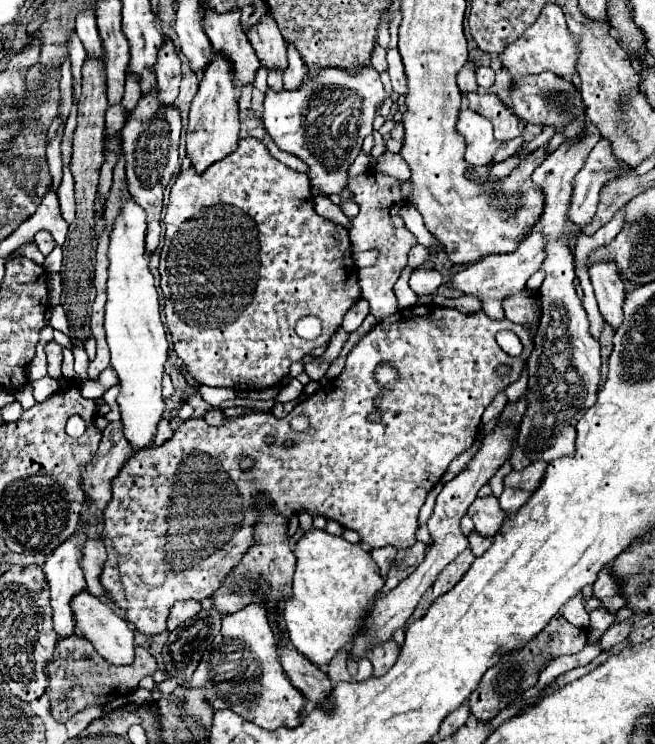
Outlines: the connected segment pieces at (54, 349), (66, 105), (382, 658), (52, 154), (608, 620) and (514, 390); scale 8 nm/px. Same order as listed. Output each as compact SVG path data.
M49 341L45 345L45 353L47 353L47 363L49 363L49 375L59 379L61 377L61 361L63 361L61 345L55 341Z
M65 57L63 65L61 65L61 117L63 117L63 123L69 115L69 109L71 109L71 93L73 93L73 73L71 73L71 61L69 57Z
M393 639L379 643L369 655L369 659L373 663L373 675L387 673L393 667L393 663L397 661L397 657L399 657L399 645Z
M61 125L61 129L59 129L57 137L55 137L55 139L49 143L49 147L47 147L47 159L49 159L51 177L53 177L53 189L57 189L59 183L61 183L61 149L59 149L59 145L61 145L61 135L63 135L63 125Z
M599 607L599 609L593 609L589 613L589 617L591 617L591 621L589 621L587 631L589 631L589 643L593 643L593 641L599 641L601 635L605 633L605 629L609 629L613 625L615 613L609 613L607 609Z
M523 371L521 379L511 383L507 389L505 389L505 395L507 395L507 403L515 403L517 399L521 399L521 395L527 391L527 371Z

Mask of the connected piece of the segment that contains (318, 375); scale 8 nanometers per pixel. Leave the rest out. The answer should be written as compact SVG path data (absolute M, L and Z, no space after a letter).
M313 360L305 364L305 372L312 380L318 381L325 376L325 373L327 372L327 369L330 365L331 363Z

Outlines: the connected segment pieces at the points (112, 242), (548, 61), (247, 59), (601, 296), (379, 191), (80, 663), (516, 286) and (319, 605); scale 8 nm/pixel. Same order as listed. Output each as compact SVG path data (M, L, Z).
M123 199L123 207L115 217L109 235L109 279L107 279L107 305L105 305L105 333L111 349L111 367L121 381L117 403L121 407L121 421L127 441L137 449L151 445L157 421L163 415L165 403L161 395L161 377L167 361L167 335L161 323L159 297L153 273L149 271L149 255L145 249L147 217L145 209L133 201Z
M545 5L537 21L501 53L501 63L509 69L511 79L519 79L527 73L541 73L541 71L553 71L565 79L571 79L577 63L577 39L569 33L565 25L565 15L559 5Z
M209 5L203 7L203 29L215 51L223 53L233 63L235 83L253 83L255 71L259 69L257 55L249 45L245 31L241 29L241 11L231 9L227 13L217 13Z
M595 261L589 267L589 277L597 295L599 311L603 319L619 327L623 321L623 299L625 299L625 283L617 271L615 261Z
M363 173L349 181L349 189L353 191L353 201L359 205L359 215L351 219L349 237L353 251L367 251L377 247L381 251L377 265L369 269L359 269L359 285L361 285L361 297L369 301L371 313L375 319L385 319L395 313L395 293L393 285L399 279L401 269L407 265L407 253L417 243L415 235L409 233L403 225L403 219L399 217L399 207L403 205L401 197L401 181L381 175L381 173Z
M69 635L65 639L59 639L55 659L51 663L47 663L47 667L45 667L45 675L49 679L45 695L51 703L51 717L57 723L65 723L69 717L73 717L75 713L85 709L85 705L107 705L107 703L127 695L129 691L137 689L137 683L143 677L151 675L155 669L157 669L155 657L141 645L135 645L133 663L123 667L123 665L113 665L113 663L105 661L95 651L91 641L87 641L81 635Z
M533 229L533 233L529 233L521 243L519 247L513 251L513 253L503 253L503 255L489 255L489 257L483 257L481 261L477 263L471 263L467 265L463 271L455 273L451 279L449 279L449 289L453 291L461 291L461 285L463 285L463 293L465 295L473 295L477 297L481 303L483 303L483 311L491 319L501 319L503 317L503 299L507 299L509 295L513 293L519 293L525 289L525 283L527 279L539 271L539 265L543 261L543 235L539 229Z
M311 527L295 543L297 569L291 595L283 599L283 619L287 637L299 653L315 665L325 665L339 649L349 649L361 619L369 611L375 595L383 587L377 563L361 547L323 529Z

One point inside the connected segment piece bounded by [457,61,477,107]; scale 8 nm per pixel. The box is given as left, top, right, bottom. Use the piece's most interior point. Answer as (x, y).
(466, 79)

